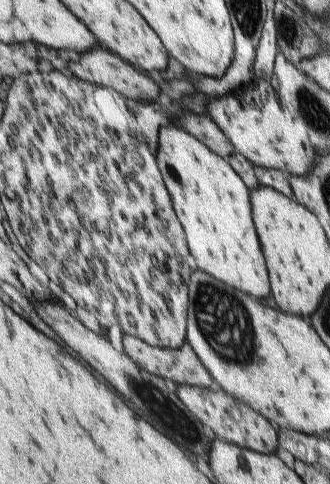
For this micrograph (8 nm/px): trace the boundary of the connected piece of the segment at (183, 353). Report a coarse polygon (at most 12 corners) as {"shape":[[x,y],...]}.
{"shape":[[123,334],[140,368],[170,382],[221,389],[192,346],[150,346]]}

